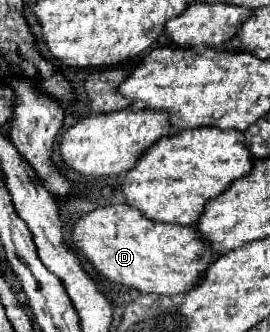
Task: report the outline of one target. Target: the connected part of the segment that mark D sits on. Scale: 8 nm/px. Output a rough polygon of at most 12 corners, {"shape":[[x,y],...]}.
{"shape":[[127,204],[73,240],[99,274],[141,294],[199,284],[215,260],[195,226]]}

